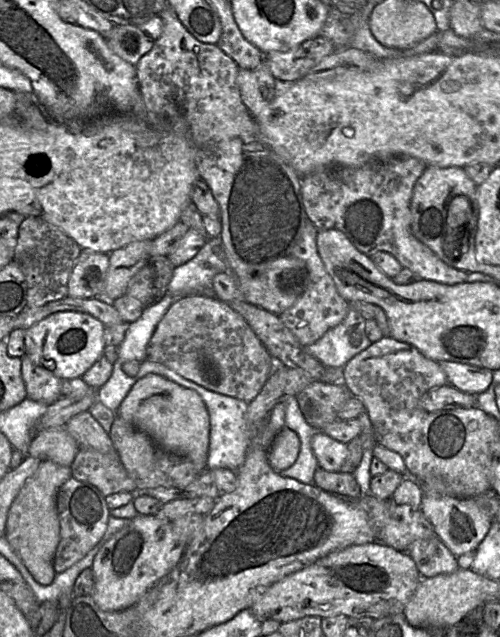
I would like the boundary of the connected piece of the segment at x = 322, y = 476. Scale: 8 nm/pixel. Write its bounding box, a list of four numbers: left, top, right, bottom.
[313,467,361,499]

